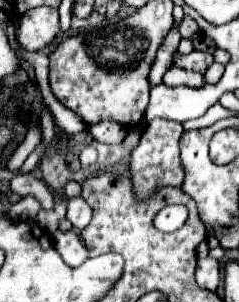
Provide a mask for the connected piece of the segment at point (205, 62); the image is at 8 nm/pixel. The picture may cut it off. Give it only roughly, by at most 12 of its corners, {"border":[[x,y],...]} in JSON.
{"border":[[198,50],[174,56],[174,66],[204,74],[214,56]]}

